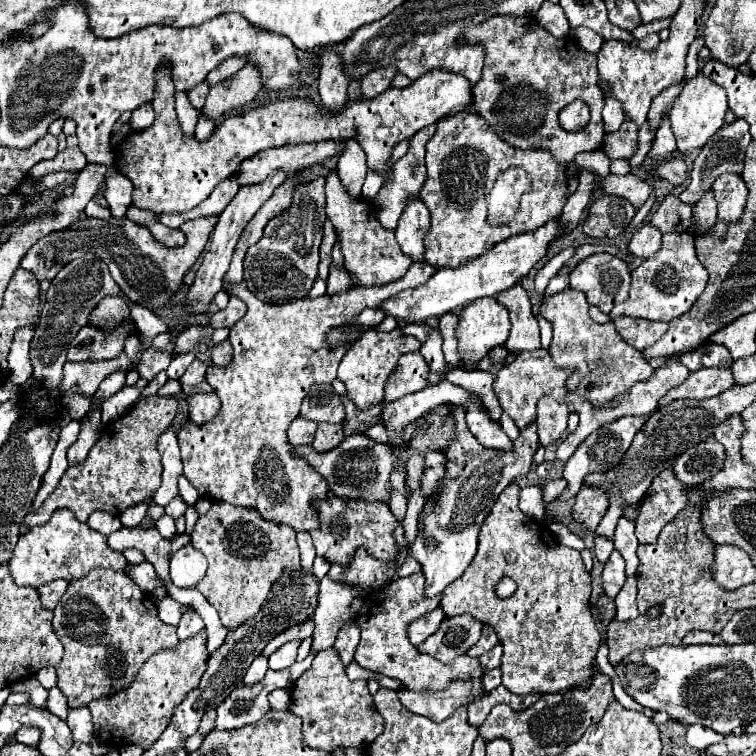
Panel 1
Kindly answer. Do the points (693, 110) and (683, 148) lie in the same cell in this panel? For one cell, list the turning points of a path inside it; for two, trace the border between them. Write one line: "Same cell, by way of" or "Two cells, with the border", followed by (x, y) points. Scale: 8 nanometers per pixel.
Same cell, by way of (688, 144)

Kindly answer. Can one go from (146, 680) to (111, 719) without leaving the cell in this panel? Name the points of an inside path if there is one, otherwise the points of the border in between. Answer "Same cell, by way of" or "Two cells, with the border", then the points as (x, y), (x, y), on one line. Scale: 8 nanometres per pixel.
Same cell, by way of (136, 704)

